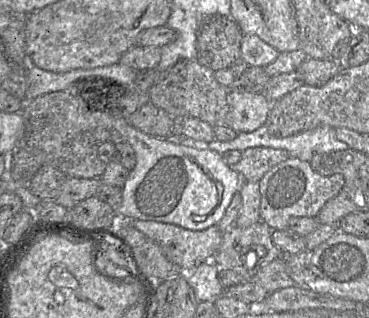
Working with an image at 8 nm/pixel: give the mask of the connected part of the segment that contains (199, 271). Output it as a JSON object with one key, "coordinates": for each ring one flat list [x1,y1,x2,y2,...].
{"coordinates":[[205,261,187,272,188,281,199,302,215,302,224,293,224,287,219,280,219,269,213,261]]}

